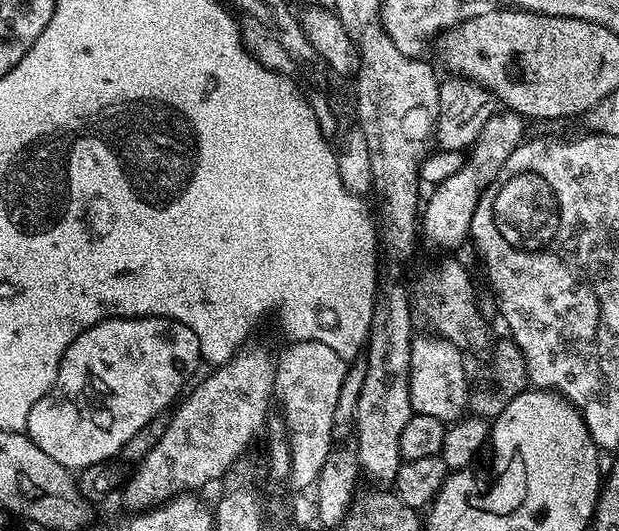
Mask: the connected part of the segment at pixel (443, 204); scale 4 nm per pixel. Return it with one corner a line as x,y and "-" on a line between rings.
498,111
479,131
476,145
468,152
463,167
455,172
449,179
444,179
437,185
432,186
431,194
423,205
420,214
420,226
423,228
423,237
430,241
441,251
457,251
461,244
470,240
471,221
475,219
475,209
479,207
479,199
488,185
503,171
507,159
520,147
521,142
526,140
526,118
520,113

